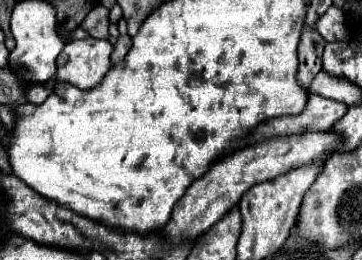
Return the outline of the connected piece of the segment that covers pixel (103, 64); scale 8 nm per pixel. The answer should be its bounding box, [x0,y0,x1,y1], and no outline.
[57,40,113,90]

